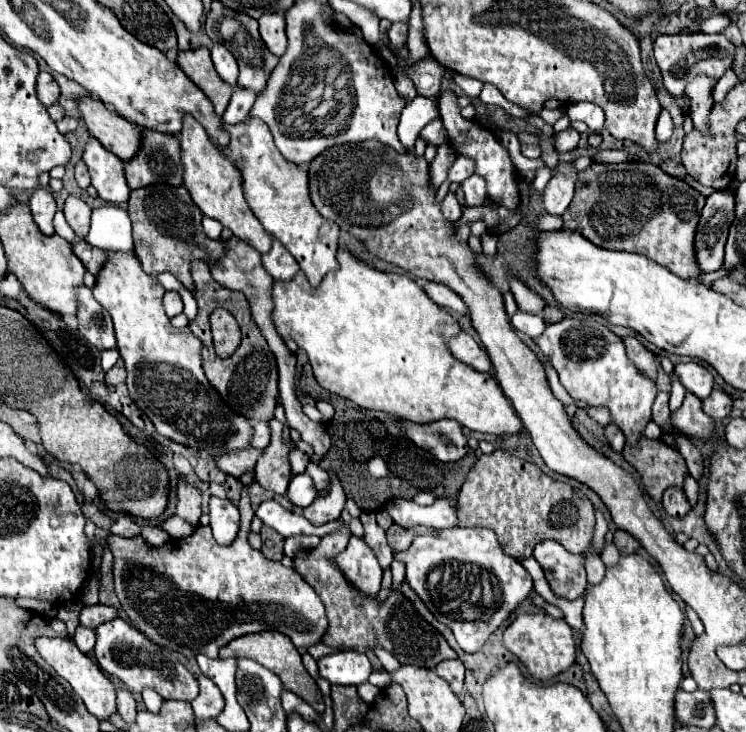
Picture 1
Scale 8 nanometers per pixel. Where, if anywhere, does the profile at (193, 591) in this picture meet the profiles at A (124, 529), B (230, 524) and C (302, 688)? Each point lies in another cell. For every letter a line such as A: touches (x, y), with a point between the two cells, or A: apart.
A: touches (125, 537)
B: touches (236, 534)
C: touches (263, 631)

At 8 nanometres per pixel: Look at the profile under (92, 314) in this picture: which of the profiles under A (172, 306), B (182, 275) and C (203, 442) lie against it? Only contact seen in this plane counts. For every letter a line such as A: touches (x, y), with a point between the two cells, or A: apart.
A: apart
B: apart
C: touches (109, 314)

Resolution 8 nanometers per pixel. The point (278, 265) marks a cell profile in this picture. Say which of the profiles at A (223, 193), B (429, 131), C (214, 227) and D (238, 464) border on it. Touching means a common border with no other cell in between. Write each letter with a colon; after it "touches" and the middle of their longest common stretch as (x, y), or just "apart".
A: touches (270, 248)
B: apart
C: apart
D: apart

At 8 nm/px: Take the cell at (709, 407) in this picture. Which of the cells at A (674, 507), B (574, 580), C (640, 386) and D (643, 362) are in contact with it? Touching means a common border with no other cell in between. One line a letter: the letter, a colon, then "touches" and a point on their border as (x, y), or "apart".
A: apart
B: apart
C: apart
D: apart

